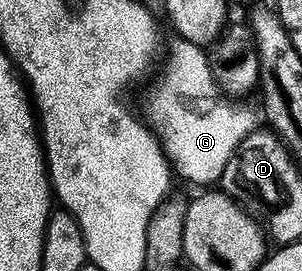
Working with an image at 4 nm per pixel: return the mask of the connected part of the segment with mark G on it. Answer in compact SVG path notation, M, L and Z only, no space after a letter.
M176 36L171 46L166 46L167 66L163 69L163 78L147 93L147 113L145 120L152 133L159 139L163 152L167 154L174 172L179 173L187 181L199 185L195 187L211 187L220 180L225 165L234 155L235 149L250 133L257 129L255 113L249 106L243 105L242 100L232 99L226 93L222 93L219 84L215 82L215 76L211 65L207 62L207 53L204 46L194 45L183 37Z

